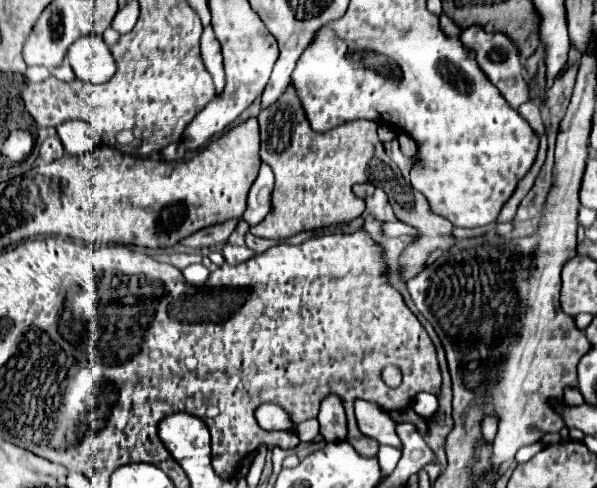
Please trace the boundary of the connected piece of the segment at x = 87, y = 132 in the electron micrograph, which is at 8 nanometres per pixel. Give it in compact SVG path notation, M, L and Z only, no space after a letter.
M66 121L58 125L58 137L68 155L86 155L102 145L100 135L96 129L90 127L86 121Z

